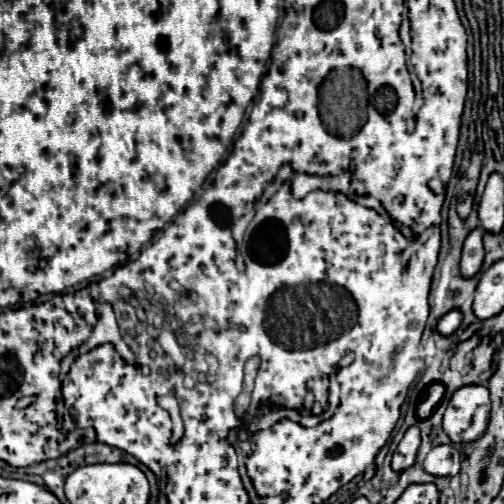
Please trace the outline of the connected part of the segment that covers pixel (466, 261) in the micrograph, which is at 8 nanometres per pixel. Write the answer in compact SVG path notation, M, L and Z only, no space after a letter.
M474 229L466 237L466 241L464 241L462 261L460 261L460 273L462 273L462 277L466 277L466 279L474 277L480 271L480 267L482 267L482 259L484 259L482 229Z

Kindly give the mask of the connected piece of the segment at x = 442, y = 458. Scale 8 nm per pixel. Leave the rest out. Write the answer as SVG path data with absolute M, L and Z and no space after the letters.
M438 445L426 455L424 471L438 477L456 475L460 471L460 453L452 445Z

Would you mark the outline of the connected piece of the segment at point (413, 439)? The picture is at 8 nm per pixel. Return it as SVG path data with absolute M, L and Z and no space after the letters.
M414 425L404 433L400 445L396 447L394 457L392 457L392 469L398 471L398 473L410 469L416 461L418 447L420 447L420 429Z

